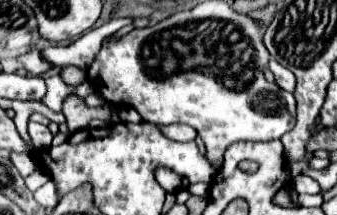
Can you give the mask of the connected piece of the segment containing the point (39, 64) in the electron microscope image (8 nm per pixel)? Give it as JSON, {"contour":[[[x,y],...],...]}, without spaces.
{"contour":[[[31,50],[31,52],[23,54],[21,56],[21,62],[25,64],[25,70],[31,76],[43,76],[43,74],[47,74],[53,68],[53,64],[43,58],[43,52],[41,50]]]}

